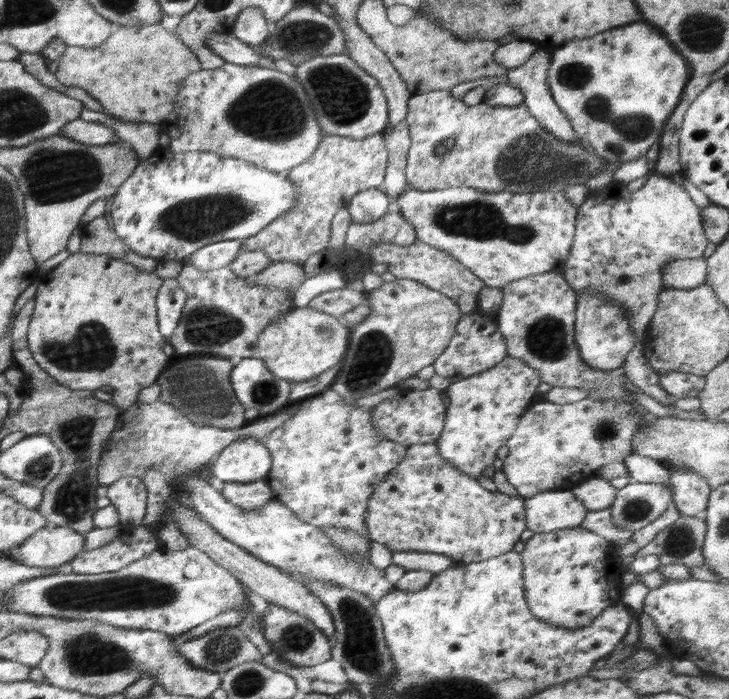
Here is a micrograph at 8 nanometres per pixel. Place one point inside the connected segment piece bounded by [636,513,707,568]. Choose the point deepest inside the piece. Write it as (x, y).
(680, 543)

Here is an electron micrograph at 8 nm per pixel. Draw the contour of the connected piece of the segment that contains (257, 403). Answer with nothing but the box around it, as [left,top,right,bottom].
[230,358,291,419]

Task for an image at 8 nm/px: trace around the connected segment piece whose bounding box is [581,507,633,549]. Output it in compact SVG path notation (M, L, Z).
M610 507L589 511L585 520L582 521L581 527L602 536L617 549L624 547L632 539L633 534L633 532L628 532L628 529L617 527L617 524L612 520Z

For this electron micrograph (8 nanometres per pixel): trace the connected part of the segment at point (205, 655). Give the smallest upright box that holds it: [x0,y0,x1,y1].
[176,625,262,673]

